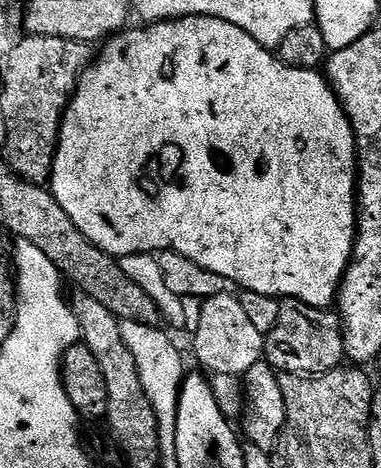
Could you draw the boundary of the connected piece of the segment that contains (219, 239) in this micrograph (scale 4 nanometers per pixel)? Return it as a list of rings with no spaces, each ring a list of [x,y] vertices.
[[[175,17],[171,21],[156,21],[144,24],[143,29],[124,28],[122,31],[107,38],[103,49],[98,50],[97,60],[88,65],[82,77],[79,78],[79,88],[75,90],[75,96],[71,98],[71,104],[67,106],[66,113],[59,126],[59,145],[55,148],[55,162],[51,168],[49,188],[51,194],[65,207],[65,215],[77,223],[77,227],[97,247],[101,247],[112,257],[118,259],[123,256],[131,256],[134,253],[158,254],[160,251],[170,251],[177,255],[185,255],[185,259],[193,259],[205,271],[213,271],[221,275],[232,286],[239,285],[240,290],[248,289],[257,291],[261,295],[278,297],[300,301],[309,307],[330,310],[336,304],[339,295],[339,285],[343,282],[343,276],[347,265],[351,261],[351,252],[355,246],[355,230],[357,228],[357,154],[355,151],[355,132],[345,115],[343,105],[335,96],[330,81],[319,69],[294,69],[285,62],[280,61],[272,50],[261,47],[253,35],[245,35],[241,27],[233,27],[233,23],[225,23],[225,19],[213,19],[212,17]]]

